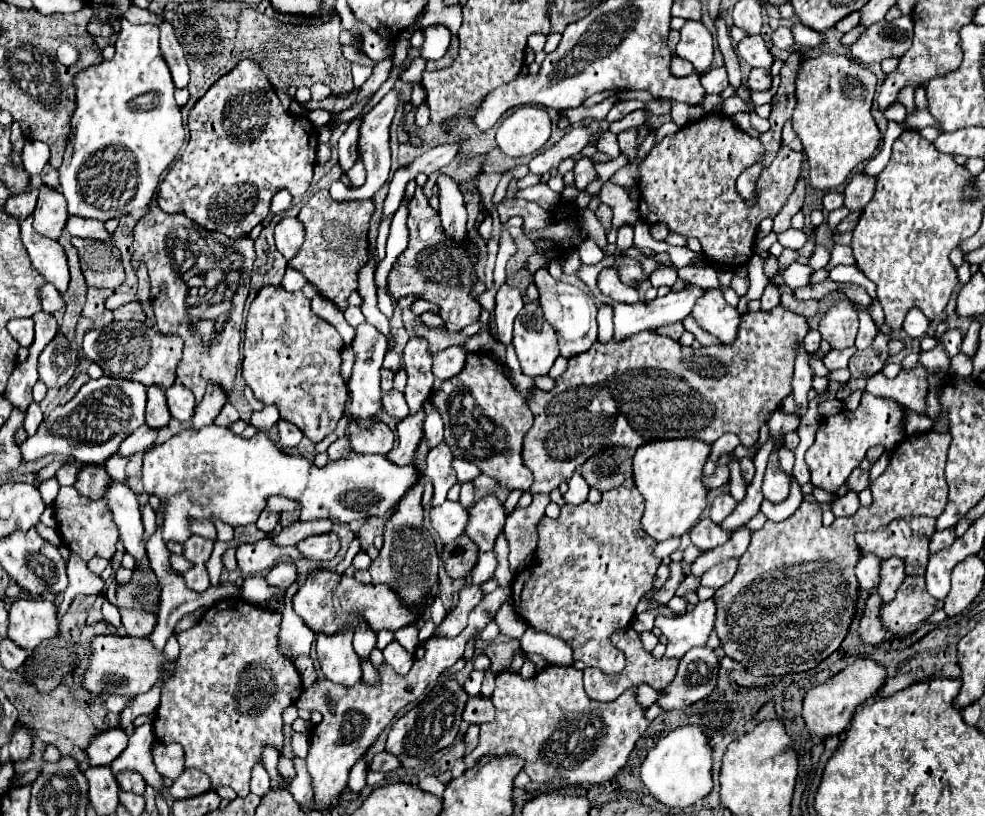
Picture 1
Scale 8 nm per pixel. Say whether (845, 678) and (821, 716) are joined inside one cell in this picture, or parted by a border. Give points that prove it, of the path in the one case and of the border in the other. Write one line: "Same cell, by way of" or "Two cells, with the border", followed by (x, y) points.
Same cell, by way of (838, 701), (832, 712)

